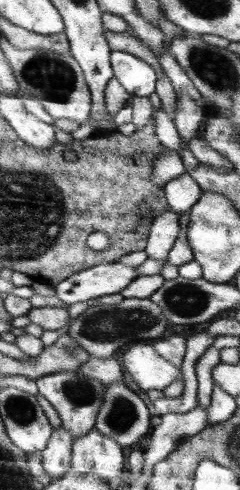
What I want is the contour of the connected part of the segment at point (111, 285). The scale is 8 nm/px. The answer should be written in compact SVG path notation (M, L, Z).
M116 261L84 269L84 272L60 281L53 288L56 297L70 307L79 301L88 301L101 295L121 292L136 278L138 278L136 268Z

